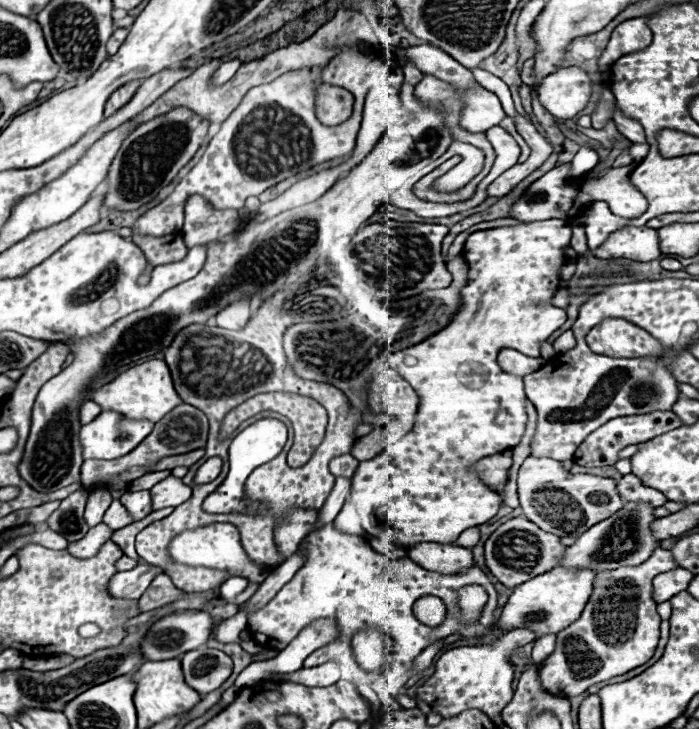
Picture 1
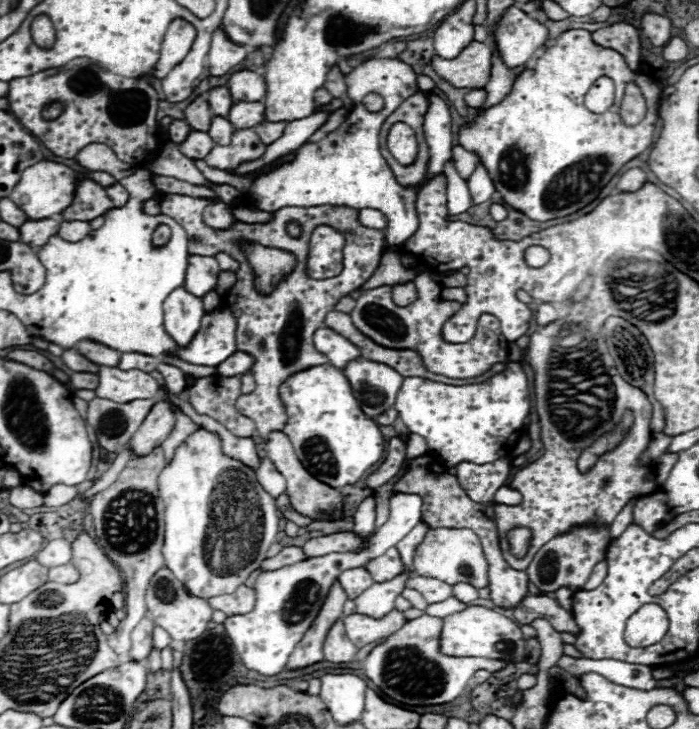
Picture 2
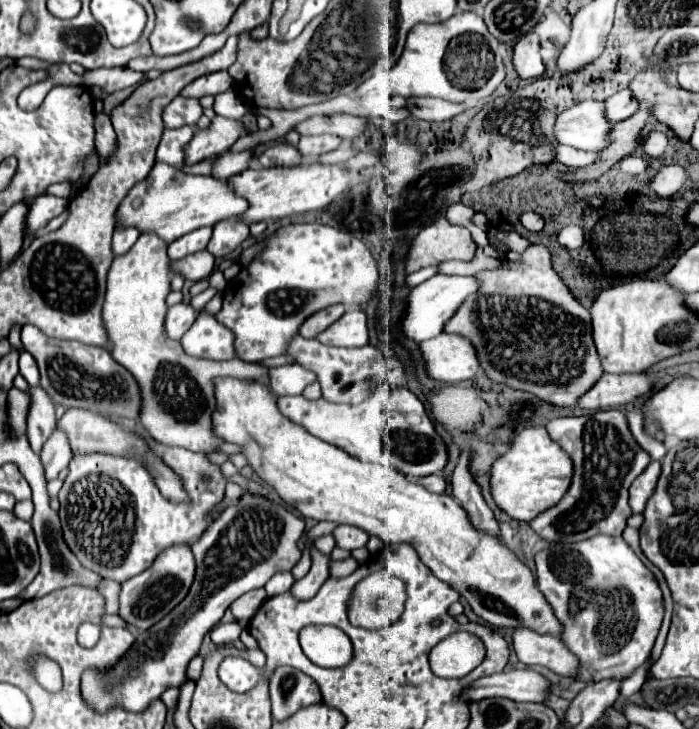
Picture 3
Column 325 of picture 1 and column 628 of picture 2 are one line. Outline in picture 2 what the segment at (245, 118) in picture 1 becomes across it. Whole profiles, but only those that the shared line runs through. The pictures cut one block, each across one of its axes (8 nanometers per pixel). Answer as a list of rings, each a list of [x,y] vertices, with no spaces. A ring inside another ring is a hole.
[[[568,30],[556,38],[556,46],[548,48],[546,54],[538,58],[536,68],[524,70],[516,78],[514,88],[508,94],[508,100],[500,102],[494,108],[478,110],[476,120],[460,128],[458,144],[478,154],[490,178],[494,180],[496,190],[502,194],[508,206],[520,210],[532,220],[546,222],[552,218],[572,214],[584,208],[586,204],[590,204],[594,198],[598,198],[600,190],[612,180],[616,172],[620,172],[620,168],[626,162],[630,162],[632,158],[636,158],[638,154],[642,154],[654,144],[656,120],[660,118],[658,106],[660,106],[660,88],[652,82],[652,78],[648,78],[646,74],[630,72],[624,58],[610,48],[602,48],[594,44],[588,30]],[[600,76],[610,76],[614,80],[616,98],[614,98],[614,106],[608,112],[592,114],[584,106],[584,94],[588,92],[590,84],[594,84]],[[630,82],[636,82],[640,86],[648,106],[644,120],[636,126],[626,126],[620,118],[624,88]],[[592,160],[596,162],[596,166],[590,164]],[[582,162],[588,162],[588,164],[582,166]]]

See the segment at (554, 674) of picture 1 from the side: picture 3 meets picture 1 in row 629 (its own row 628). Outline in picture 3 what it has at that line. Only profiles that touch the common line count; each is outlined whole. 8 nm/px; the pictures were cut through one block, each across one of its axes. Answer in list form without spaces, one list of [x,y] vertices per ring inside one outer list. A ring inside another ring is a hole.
[[[598,534],[584,542],[566,544],[566,552],[542,550],[536,554],[536,578],[540,592],[564,624],[562,640],[580,658],[578,680],[624,680],[648,658],[664,616],[662,592],[654,574],[624,538]]]

